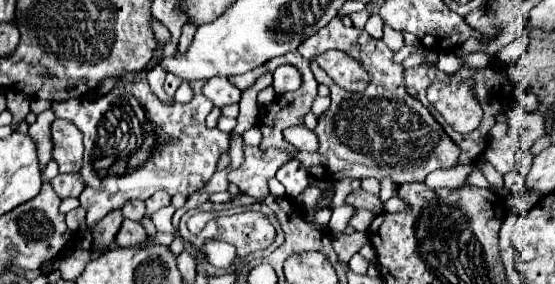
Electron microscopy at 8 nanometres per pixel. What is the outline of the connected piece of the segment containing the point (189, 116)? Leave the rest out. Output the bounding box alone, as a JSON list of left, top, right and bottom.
[50,80,230,230]

